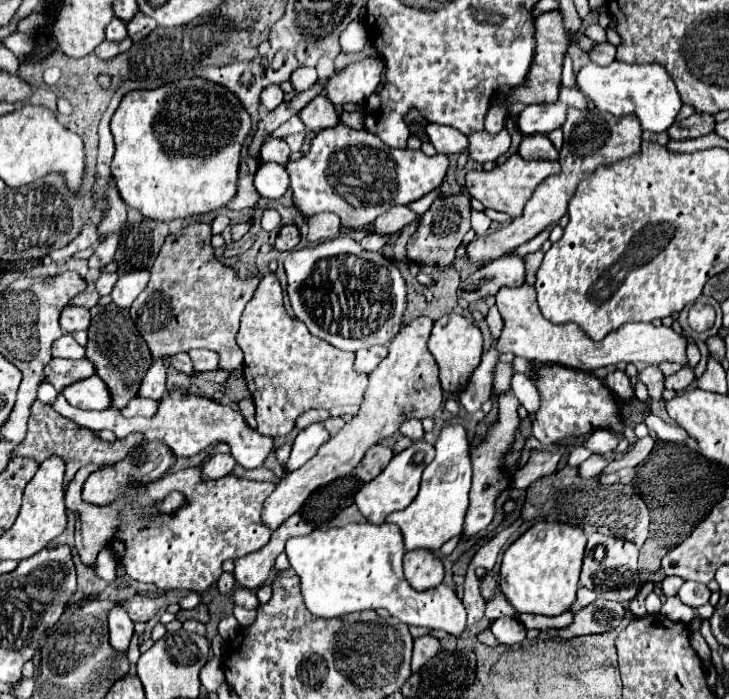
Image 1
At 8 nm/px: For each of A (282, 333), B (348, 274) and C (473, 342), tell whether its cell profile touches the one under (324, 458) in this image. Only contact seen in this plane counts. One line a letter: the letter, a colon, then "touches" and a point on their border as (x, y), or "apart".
A: touches (365, 389)
B: touches (396, 334)
C: touches (435, 359)

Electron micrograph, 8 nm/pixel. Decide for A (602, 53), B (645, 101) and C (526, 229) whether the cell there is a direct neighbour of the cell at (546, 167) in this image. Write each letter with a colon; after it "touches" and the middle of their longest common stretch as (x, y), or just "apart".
A: apart
B: apart
C: touches (536, 188)

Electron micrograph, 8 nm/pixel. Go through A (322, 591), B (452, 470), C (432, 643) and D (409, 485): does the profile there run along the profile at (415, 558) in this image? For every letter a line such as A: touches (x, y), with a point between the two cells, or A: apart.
A: touches (408, 581)
B: touches (422, 548)
C: apart
D: apart

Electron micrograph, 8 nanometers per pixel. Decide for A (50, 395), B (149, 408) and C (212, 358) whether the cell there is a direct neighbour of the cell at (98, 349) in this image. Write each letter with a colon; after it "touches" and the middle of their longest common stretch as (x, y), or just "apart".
A: apart
B: touches (127, 403)
C: apart

